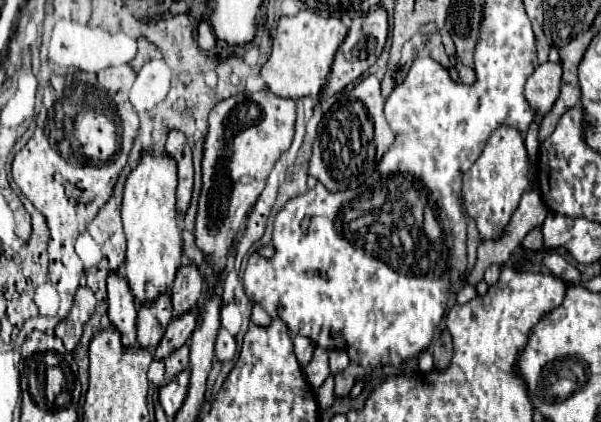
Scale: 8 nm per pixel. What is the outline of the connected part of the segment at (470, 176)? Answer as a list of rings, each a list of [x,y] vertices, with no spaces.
[[[501,124],[489,138],[483,154],[463,176],[463,198],[467,214],[475,220],[483,240],[497,238],[511,214],[517,210],[519,198],[529,190],[529,158],[523,142],[523,134],[515,128]]]

